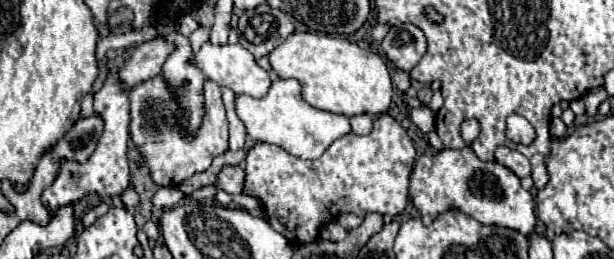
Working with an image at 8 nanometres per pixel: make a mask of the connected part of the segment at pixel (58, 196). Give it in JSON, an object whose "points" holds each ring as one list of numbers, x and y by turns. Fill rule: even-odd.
{"points":[[111,70,103,88,95,94,93,112,105,120,105,128,101,132,101,140,97,140,95,152,89,156,85,164,75,160,63,160,55,182,41,192,41,202,49,210,57,210,65,204,79,204,87,196,121,196,131,186,131,170,129,170,129,156,127,156,127,142,129,142,129,100,127,90,121,88,117,82,115,72]]}

